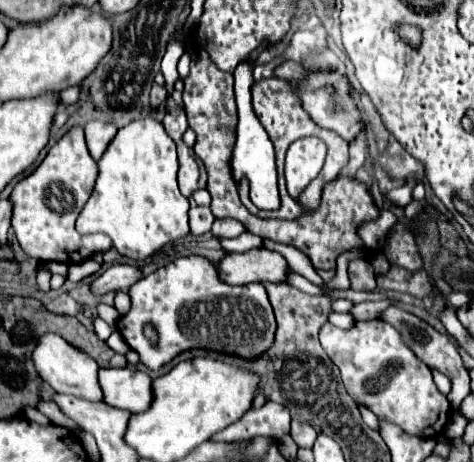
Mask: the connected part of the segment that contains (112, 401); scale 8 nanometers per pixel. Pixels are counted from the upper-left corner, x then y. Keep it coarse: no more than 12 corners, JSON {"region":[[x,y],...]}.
{"region":[[140,366],[100,368],[104,402],[130,412],[152,404]]}

